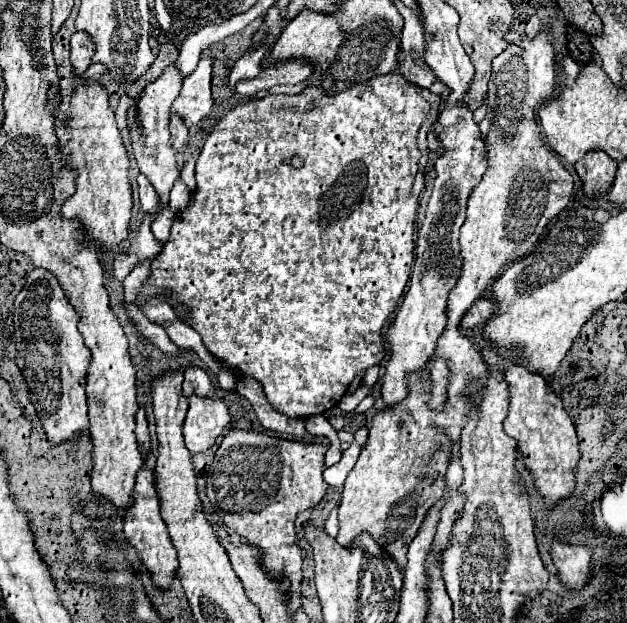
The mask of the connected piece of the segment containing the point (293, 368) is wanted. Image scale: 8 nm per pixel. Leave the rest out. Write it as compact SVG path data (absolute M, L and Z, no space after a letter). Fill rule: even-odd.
M387 73L367 83L353 85L337 95L325 93L317 87L307 87L299 95L267 95L263 99L247 101L231 109L217 123L201 149L195 167L197 189L195 193L191 193L189 205L175 215L169 241L163 245L159 257L151 261L149 279L141 285L137 303L145 303L151 297L165 295L167 303L173 309L179 303L185 305L189 309L189 325L201 335L207 351L217 361L225 363L237 379L257 379L265 391L267 401L279 413L295 419L323 415L325 411L333 409L359 371L369 369L371 365L377 365L385 359L383 325L395 311L413 265L413 223L419 207L419 189L413 187L413 181L419 171L421 159L417 133L431 111L431 97L433 95L427 89L411 85L399 73ZM293 155L299 155L303 159L301 169L293 169L291 165L283 163Z

